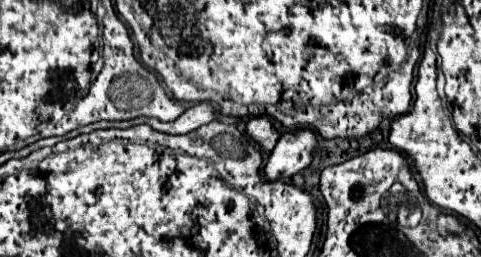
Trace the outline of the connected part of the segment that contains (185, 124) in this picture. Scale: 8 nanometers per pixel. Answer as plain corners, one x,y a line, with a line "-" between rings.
203,102
203,104
195,104
191,108
187,108
185,114
181,114
177,120
173,122
161,122
161,120
155,120
155,118
135,118
131,122
113,122
113,126
119,126
119,128
127,128
127,126
135,126
135,124
149,124
153,126
155,130
159,132
167,132
167,134
189,134
209,122
213,122
217,118
217,112
211,104

